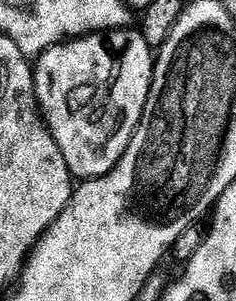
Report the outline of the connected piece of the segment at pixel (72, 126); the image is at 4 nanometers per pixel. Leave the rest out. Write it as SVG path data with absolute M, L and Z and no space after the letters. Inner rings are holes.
M111 30L67 40L43 52L33 65L42 118L68 162L71 177L82 182L106 176L117 166L148 102L156 56L141 31L130 31Z

